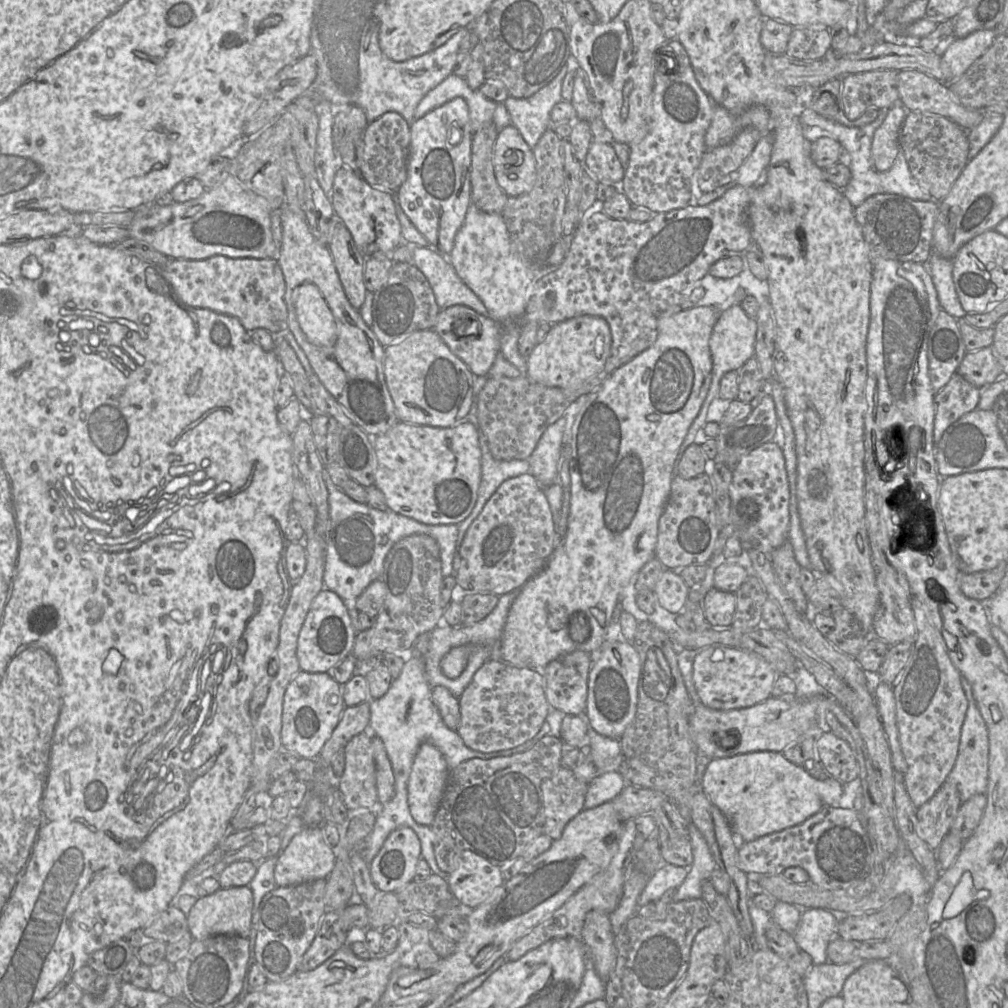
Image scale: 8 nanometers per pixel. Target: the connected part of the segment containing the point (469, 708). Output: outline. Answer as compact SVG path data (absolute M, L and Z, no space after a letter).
M488 660L474 674L468 687L459 697L460 725L457 733L471 750L491 753L519 746L532 739L540 731L549 709L541 671L520 668L501 660Z

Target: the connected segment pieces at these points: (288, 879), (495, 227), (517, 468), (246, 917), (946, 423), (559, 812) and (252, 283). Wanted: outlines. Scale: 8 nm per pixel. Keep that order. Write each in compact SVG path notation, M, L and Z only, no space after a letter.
M320 827L302 829L279 857L274 876L277 886L286 887L327 879L336 861Z
M471 203L455 236L448 260L460 279L481 299L488 310L488 316L504 327L500 352L506 361L526 374L526 359L518 350L518 321L534 289L535 276L533 269L516 254L501 214L486 213Z
M483 434L479 437L481 448L481 481L477 500L471 513L458 526L457 545L462 542L466 530L483 510L486 502L506 480L529 473L528 460L496 460L490 453L487 440Z
M250 887L220 888L210 895L199 897L187 914L188 931L196 940L214 935L237 935L248 938L252 929L253 894Z
M955 373L948 383L934 397L934 443L938 443L945 430L964 414L977 409L983 388L977 388L959 373Z
M564 767L542 782L545 835L553 840L562 836L568 822L584 810L588 786L574 775L572 769Z
M216 255L201 260L172 259L159 266L172 294L193 308L209 309L240 320L247 331L264 328L272 334L288 329L284 299L286 284L275 259L232 258Z

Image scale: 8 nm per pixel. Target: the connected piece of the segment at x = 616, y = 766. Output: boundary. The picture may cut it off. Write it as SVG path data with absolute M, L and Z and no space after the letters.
M591 727L588 730L587 737L591 746L593 764L598 774L619 771L623 762L619 740L602 736Z

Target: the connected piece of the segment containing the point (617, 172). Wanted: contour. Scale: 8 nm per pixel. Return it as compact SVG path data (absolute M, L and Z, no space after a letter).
M592 141L584 167L600 183L619 185L624 177L625 167L619 161L611 144Z

